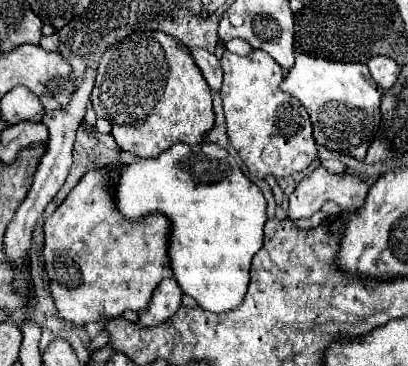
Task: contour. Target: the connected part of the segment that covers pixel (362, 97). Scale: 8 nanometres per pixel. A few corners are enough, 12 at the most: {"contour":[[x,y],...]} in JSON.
{"contour":[[298,52],[280,88],[316,144],[364,160],[384,90],[366,64]]}

